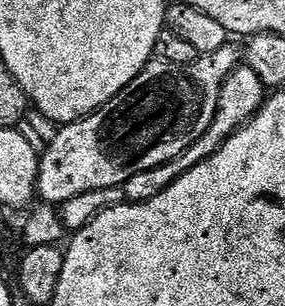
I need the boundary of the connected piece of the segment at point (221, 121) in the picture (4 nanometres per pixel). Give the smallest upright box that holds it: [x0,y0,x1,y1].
[123,66,267,204]

